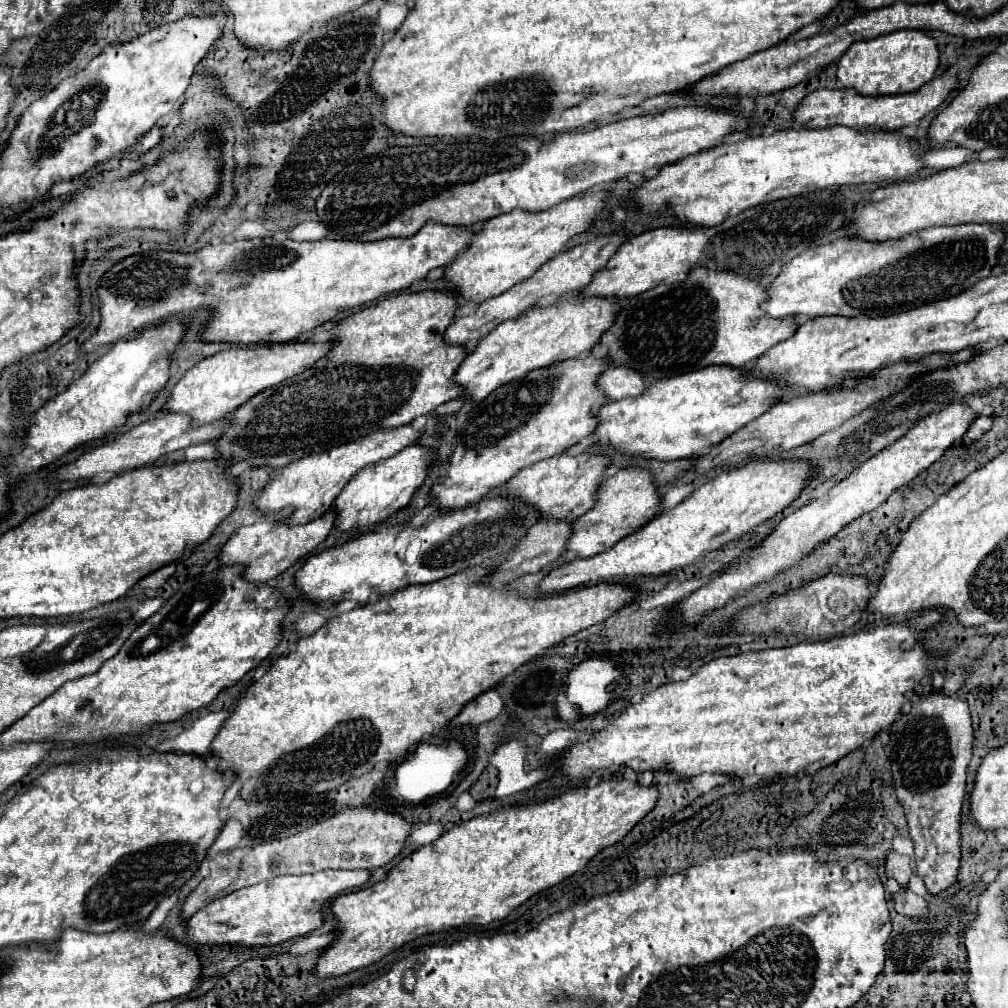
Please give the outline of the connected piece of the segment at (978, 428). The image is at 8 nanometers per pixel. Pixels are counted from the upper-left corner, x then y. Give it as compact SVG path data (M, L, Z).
M978 416L978 418L974 418L970 428L968 428L968 432L966 432L966 436L970 440L978 440L986 430L992 428L992 420L994 420L992 416Z

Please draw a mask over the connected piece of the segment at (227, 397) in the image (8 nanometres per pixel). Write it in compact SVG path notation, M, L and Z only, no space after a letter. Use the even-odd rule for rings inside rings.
M330 342L324 344L270 344L270 346L254 346L254 348L230 348L200 360L194 368L190 368L184 378L174 386L164 404L162 412L186 414L192 418L194 426L212 424L230 410L242 406L242 402L250 400L254 394L268 386L276 386L308 368L314 366L318 358L322 358L330 350Z

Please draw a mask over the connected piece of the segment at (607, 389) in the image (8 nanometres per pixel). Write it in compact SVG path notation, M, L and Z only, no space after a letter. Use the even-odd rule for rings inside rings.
M612 366L598 376L596 386L608 400L622 400L642 394L644 382L640 374L634 374L634 370L622 370L620 366Z

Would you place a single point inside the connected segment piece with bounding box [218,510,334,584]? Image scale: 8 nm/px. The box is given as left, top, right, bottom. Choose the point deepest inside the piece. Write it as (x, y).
(265, 550)

